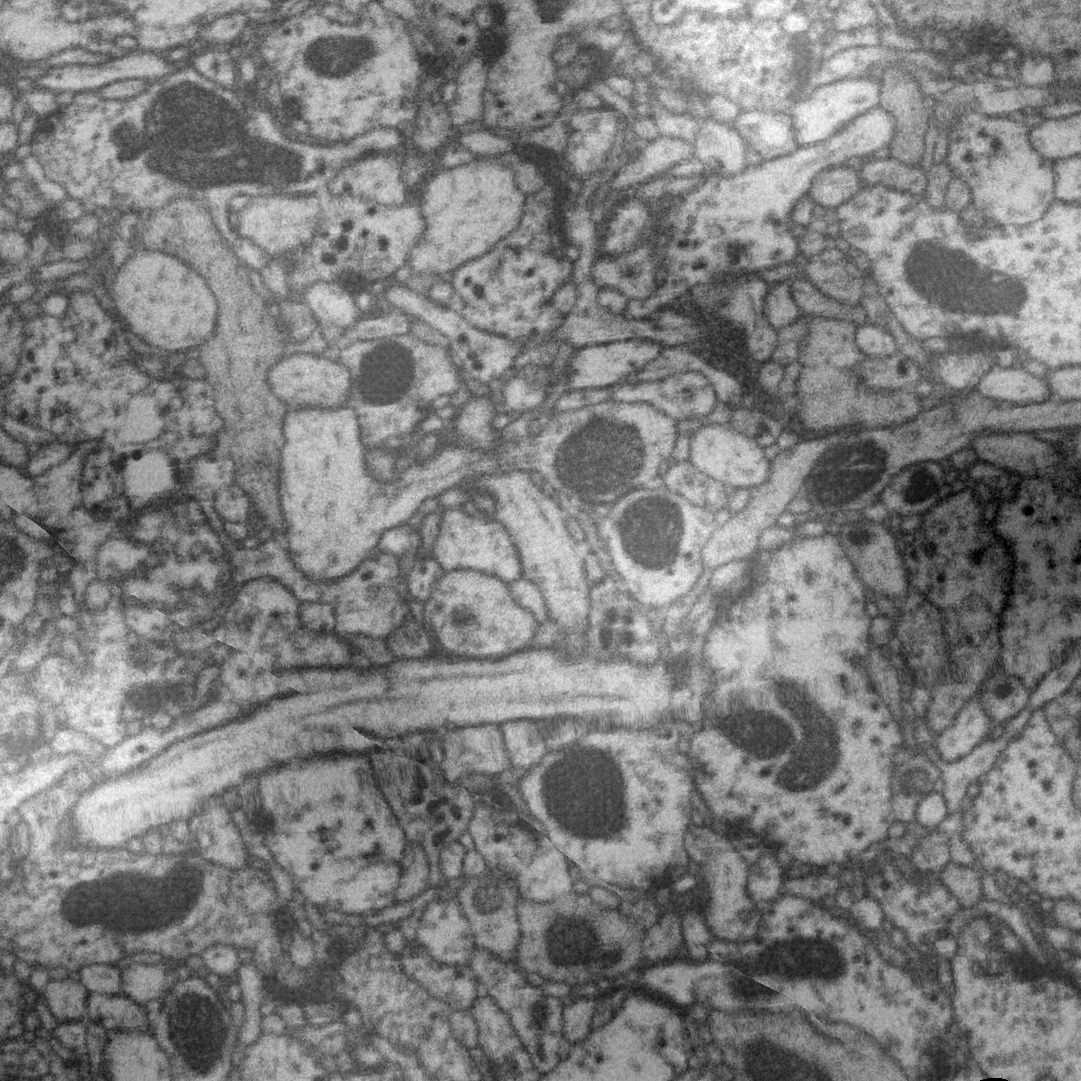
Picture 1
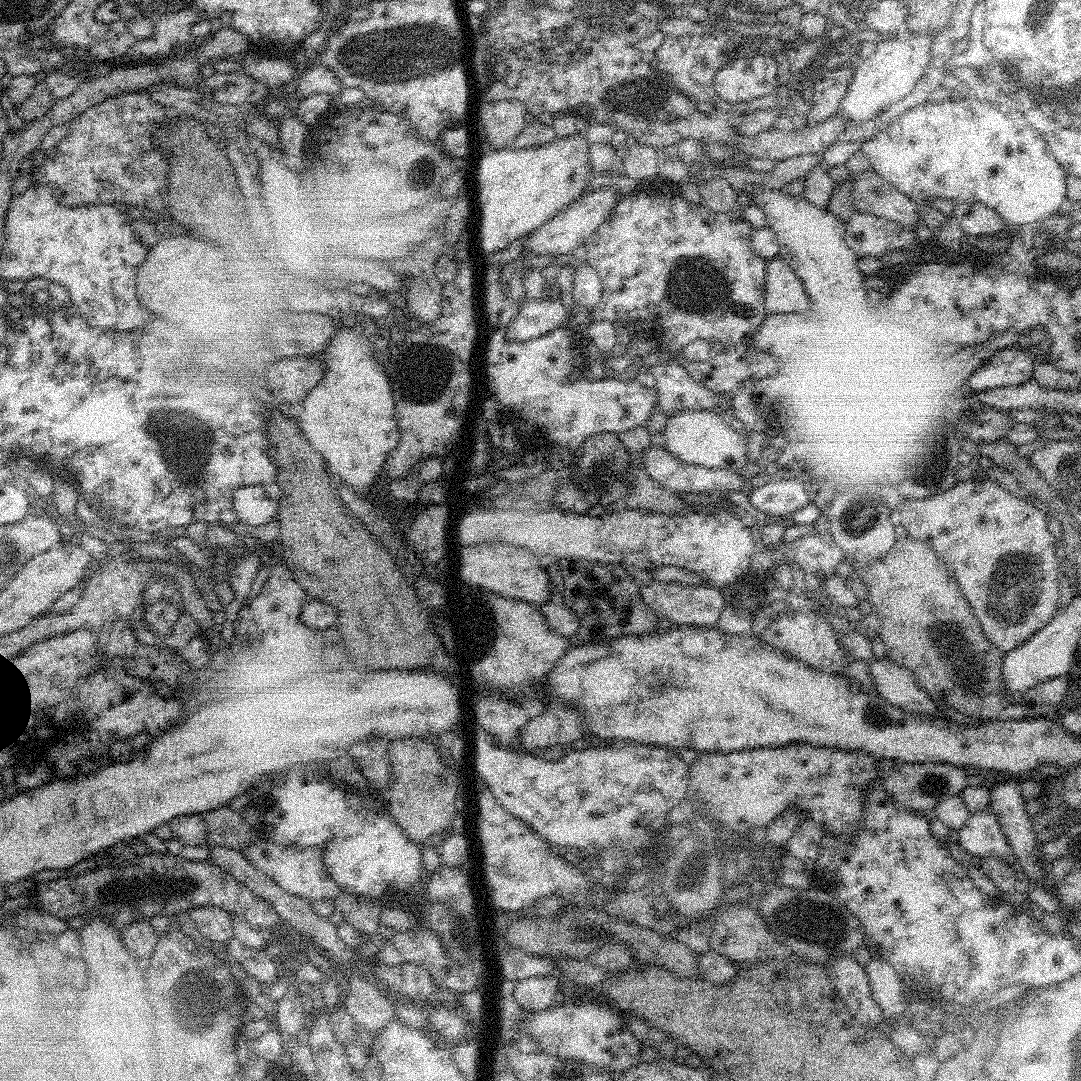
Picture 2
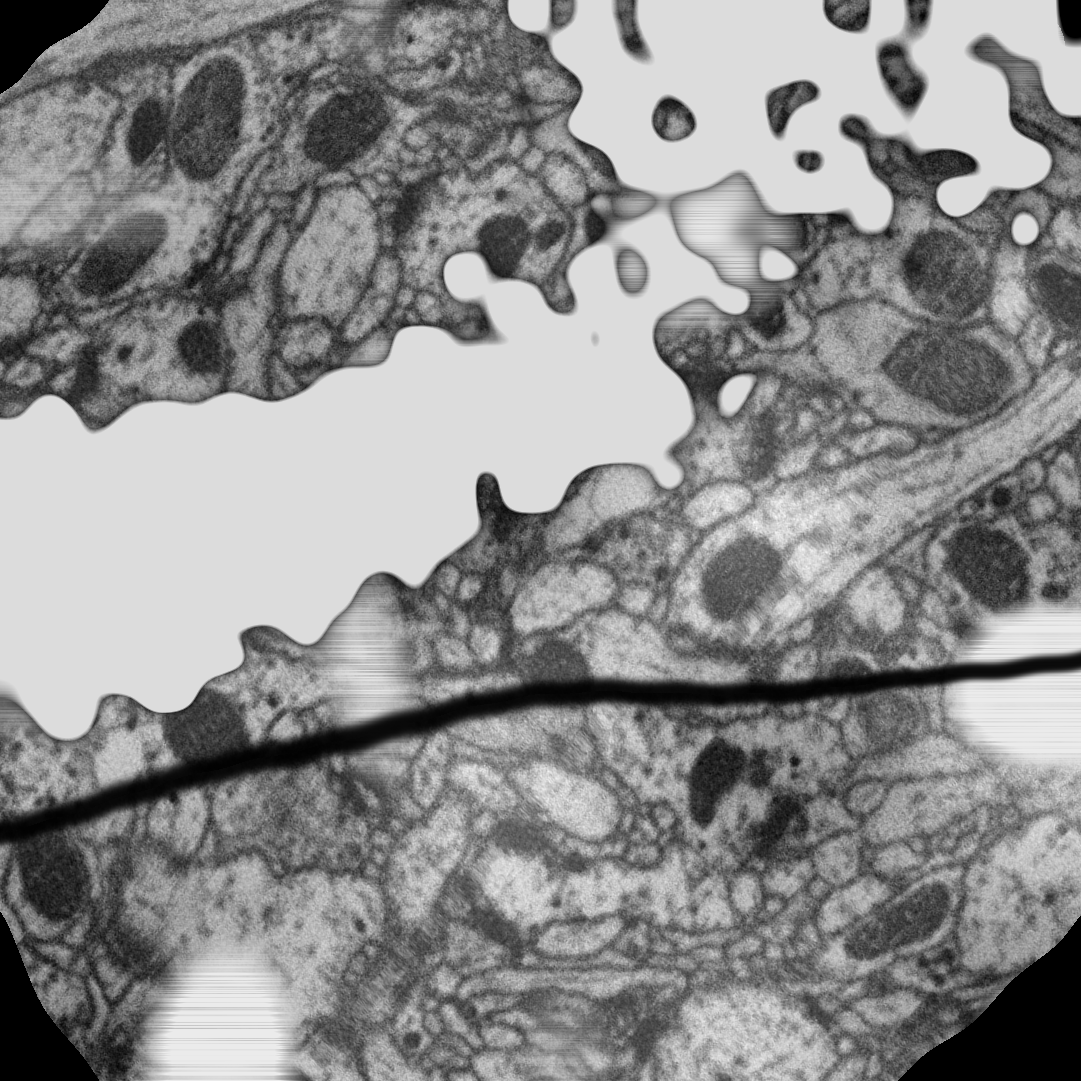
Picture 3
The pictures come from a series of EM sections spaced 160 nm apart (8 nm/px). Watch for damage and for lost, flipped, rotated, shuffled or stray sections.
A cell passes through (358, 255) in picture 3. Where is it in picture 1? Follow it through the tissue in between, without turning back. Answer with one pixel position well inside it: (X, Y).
(467, 211)

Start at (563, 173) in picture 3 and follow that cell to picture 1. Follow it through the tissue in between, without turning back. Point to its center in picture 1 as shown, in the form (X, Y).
(781, 309)

